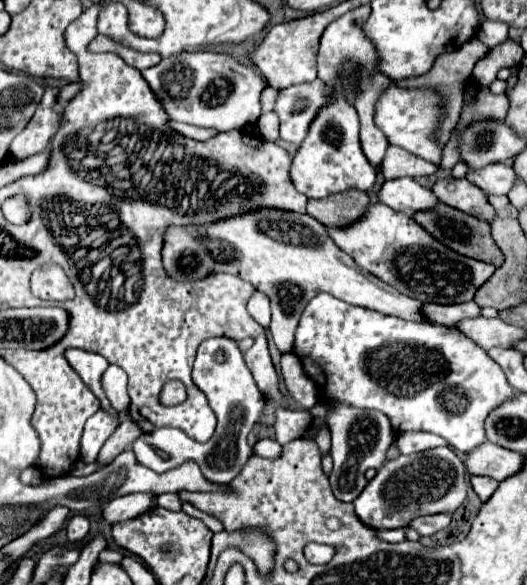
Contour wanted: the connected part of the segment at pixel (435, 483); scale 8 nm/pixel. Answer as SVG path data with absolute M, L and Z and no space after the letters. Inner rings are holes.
M434 447L420 455L400 455L386 461L364 491L354 499L356 515L374 529L408 527L414 517L432 513L454 513L466 497L468 479L460 457L448 447Z

